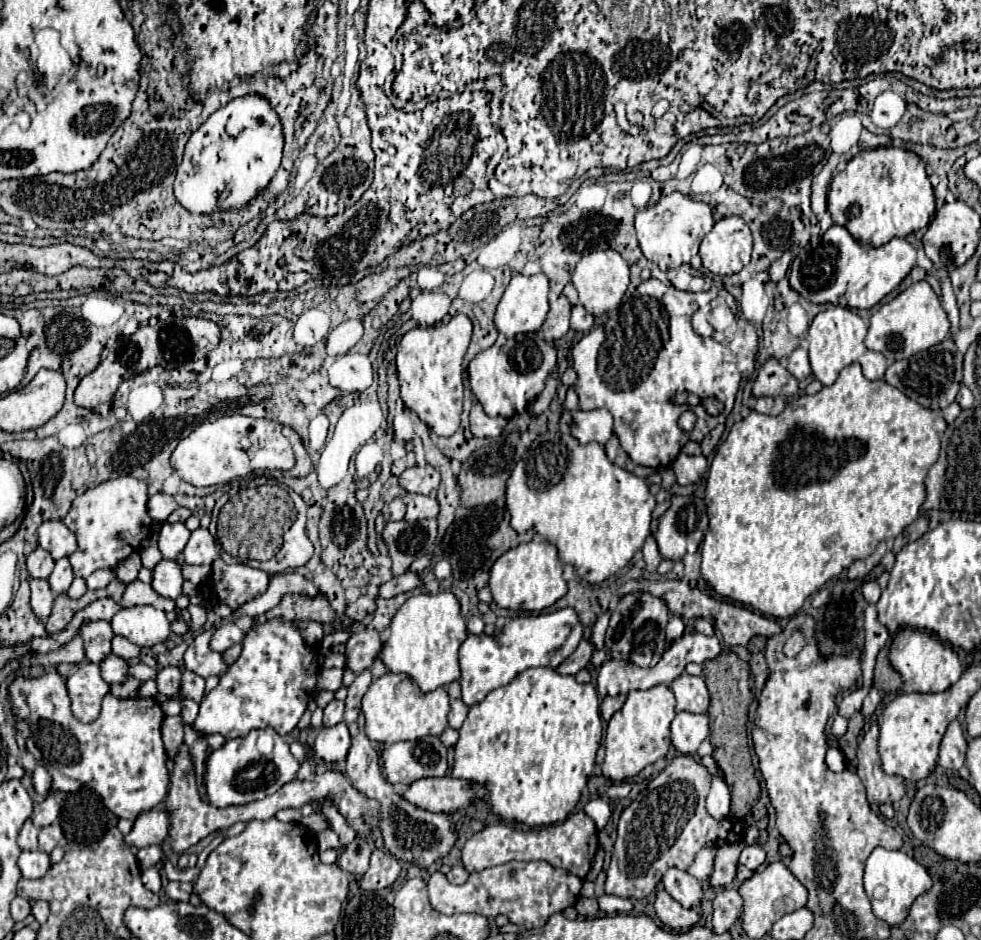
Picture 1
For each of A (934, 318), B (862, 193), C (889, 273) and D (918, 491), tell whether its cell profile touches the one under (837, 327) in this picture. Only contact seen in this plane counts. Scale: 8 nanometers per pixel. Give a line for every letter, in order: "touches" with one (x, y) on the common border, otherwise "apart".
A: touches (873, 349)
B: apart
C: touches (841, 306)
D: touches (861, 372)

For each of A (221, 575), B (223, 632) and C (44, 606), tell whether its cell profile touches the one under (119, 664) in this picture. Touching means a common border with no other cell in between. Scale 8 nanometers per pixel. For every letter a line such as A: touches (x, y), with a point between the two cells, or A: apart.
A: apart
B: apart
C: apart

